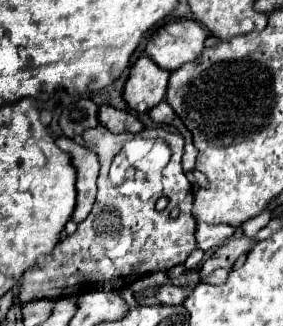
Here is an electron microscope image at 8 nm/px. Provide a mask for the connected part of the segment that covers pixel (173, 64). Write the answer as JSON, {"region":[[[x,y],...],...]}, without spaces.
{"region":[[[192,19],[170,21],[146,45],[146,55],[166,71],[196,61],[204,49],[206,31]]]}

